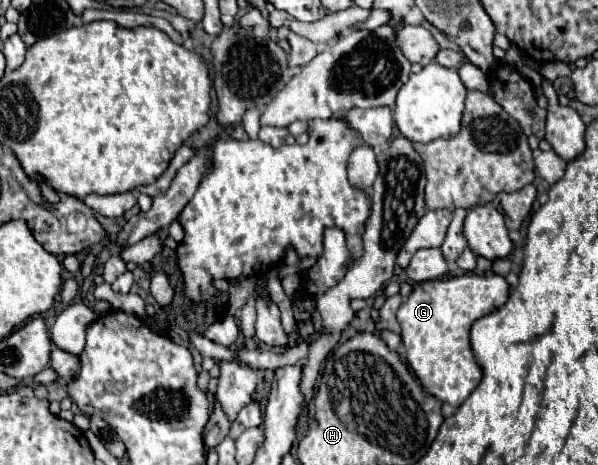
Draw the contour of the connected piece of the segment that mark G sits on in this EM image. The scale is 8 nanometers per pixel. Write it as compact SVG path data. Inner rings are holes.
M465 273L461 277L445 277L435 281L425 281L413 285L411 295L403 301L403 305L397 311L397 321L401 325L401 339L407 351L407 363L415 371L417 379L421 381L423 389L437 397L443 403L449 403L453 407L459 407L471 391L481 381L481 369L473 357L471 345L469 345L469 329L473 321L479 317L499 309L509 299L509 285L501 275L475 275Z

